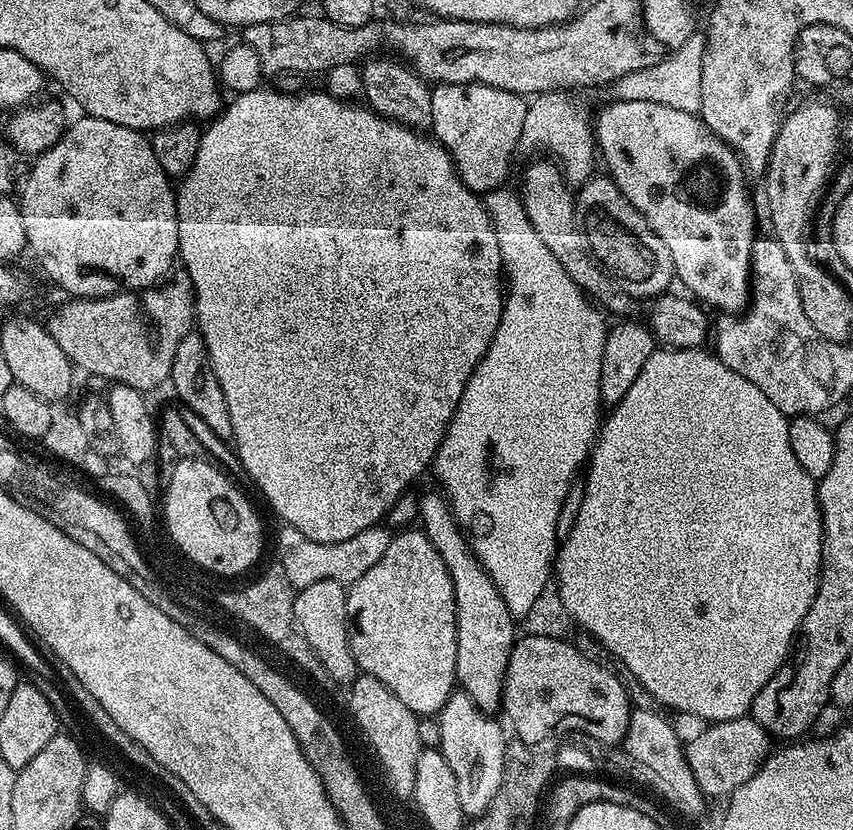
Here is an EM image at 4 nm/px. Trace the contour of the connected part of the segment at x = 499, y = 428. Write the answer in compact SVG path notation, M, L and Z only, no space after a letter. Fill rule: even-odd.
M497 191L486 200L492 227L498 234L500 262L506 277L504 309L498 322L498 332L494 334L474 374L470 374L470 382L466 382L466 390L462 390L462 398L436 451L434 473L437 482L441 484L439 487L443 495L447 496L454 518L468 537L468 545L472 547L478 562L482 562L487 572L494 573L494 586L498 586L513 617L524 618L530 614L531 606L550 584L548 579L552 576L552 563L556 560L558 547L558 510L562 510L568 488L577 479L580 448L590 447L597 438L588 464L588 476L583 481L584 496L582 510L578 510L578 522L574 522L574 530L570 530L567 540L562 544L564 553L556 560L556 568L560 571L558 591L566 610L577 625L580 623L598 643L604 644L610 655L617 656L628 667L627 675L638 678L638 682L642 682L642 686L646 686L646 690L650 690L650 694L661 705L665 704L676 712L685 712L688 716L704 720L700 722L733 720L743 716L751 709L758 690L766 686L775 672L785 667L794 648L794 637L799 633L806 610L810 610L810 602L814 602L820 581L824 531L820 503L816 497L817 481L806 474L802 466L798 466L798 458L794 458L794 450L790 450L789 417L778 410L778 406L774 406L774 402L770 402L770 398L766 398L766 394L762 394L754 382L746 382L742 374L734 374L734 370L730 370L730 366L726 366L711 351L704 348L664 346L646 358L646 366L642 366L642 374L638 374L634 386L626 390L626 398L614 405L609 411L612 413L608 418L605 417L600 427L592 424L594 428L588 428L578 424L570 428L568 424L574 424L574 420L568 422L568 400L576 402L586 394L600 394L598 382L601 378L601 352L604 349L606 324L600 321L601 313L593 307L589 297L580 291L570 274L562 270L562 262L558 262L558 258L554 258L554 254L550 254L549 248L542 243L542 238L538 238L530 218L526 218L524 201L519 195L512 193L511 196L504 191ZM568 312L576 312L576 320L580 320L580 324L584 324L584 332L588 332L588 336L576 336L576 344L570 344L568 340Z

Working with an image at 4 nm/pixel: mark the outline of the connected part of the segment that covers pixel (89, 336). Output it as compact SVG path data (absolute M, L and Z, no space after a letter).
M173 271L159 284L141 288L138 292L118 292L114 296L99 298L68 298L65 301L61 308L49 314L46 327L50 338L62 346L62 354L66 354L79 371L81 368L92 376L101 376L112 384L125 384L145 394L152 394L155 388L169 383L174 354L182 338L193 331L196 319L196 291L187 272Z

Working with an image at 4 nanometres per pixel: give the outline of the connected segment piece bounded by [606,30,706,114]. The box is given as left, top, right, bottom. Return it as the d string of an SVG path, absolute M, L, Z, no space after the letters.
M696 30L676 52L670 52L662 62L649 68L622 74L612 84L607 85L607 99L614 100L659 100L674 110L686 110L686 114L697 114L702 106L702 58L706 50L706 36Z

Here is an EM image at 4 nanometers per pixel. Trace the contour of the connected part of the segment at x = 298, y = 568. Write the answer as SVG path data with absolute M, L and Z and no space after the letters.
M383 523L362 530L362 534L354 534L354 538L346 538L346 542L314 542L306 538L302 530L287 526L281 529L276 536L276 552L280 555L277 556L278 562L296 590L314 586L314 582L323 580L350 586L358 578L362 578L362 574L366 574L366 570L370 570L370 566L374 566L374 562L378 562L382 554L386 554L394 535L393 529Z

